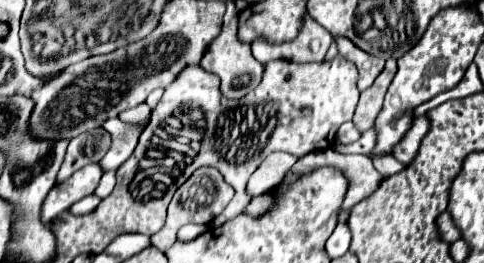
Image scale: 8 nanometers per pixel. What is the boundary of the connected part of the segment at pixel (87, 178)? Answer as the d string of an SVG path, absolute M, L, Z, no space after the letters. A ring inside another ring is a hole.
M87 164L65 182L55 184L41 206L41 222L49 224L59 212L69 210L77 200L93 194L101 176L103 170L99 164Z

